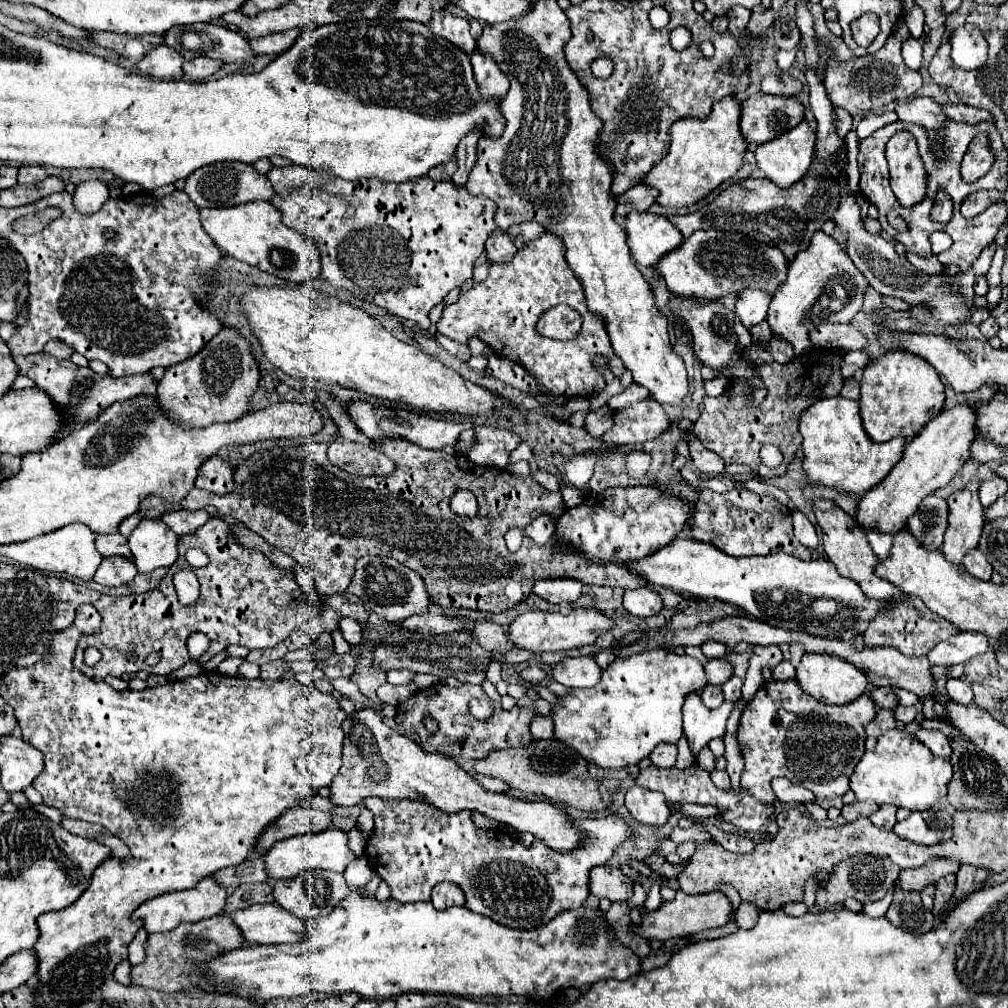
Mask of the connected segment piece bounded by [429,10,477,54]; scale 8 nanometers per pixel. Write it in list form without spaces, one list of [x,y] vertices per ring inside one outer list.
[[[437,10],[433,14],[429,28],[435,36],[441,36],[441,38],[461,46],[461,50],[467,54],[471,54],[477,46],[475,38],[469,34],[469,22],[465,18],[455,18],[455,16],[447,14],[445,10]]]

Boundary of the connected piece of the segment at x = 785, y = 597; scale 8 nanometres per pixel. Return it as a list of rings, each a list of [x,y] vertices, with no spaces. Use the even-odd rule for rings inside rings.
[[[675,538],[655,554],[631,562],[629,566],[641,576],[647,576],[655,588],[663,586],[675,592],[689,592],[703,600],[723,600],[743,608],[759,622],[783,630],[805,630],[807,634],[831,640],[855,640],[867,630],[871,618],[883,610],[889,612],[893,604],[867,598],[853,580],[839,576],[833,562],[827,562],[827,558],[813,558],[811,562],[803,562],[789,554],[733,558],[693,538]]]

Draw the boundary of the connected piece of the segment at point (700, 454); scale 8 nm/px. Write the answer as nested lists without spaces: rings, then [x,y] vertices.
[[[695,440],[695,444],[689,444],[689,452],[691,452],[691,460],[695,468],[701,474],[709,474],[709,476],[725,474],[725,462],[717,454],[705,450],[699,440]]]

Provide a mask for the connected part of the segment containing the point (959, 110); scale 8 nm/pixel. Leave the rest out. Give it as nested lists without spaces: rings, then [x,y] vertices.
[[[951,104],[951,106],[943,106],[945,114],[955,120],[955,122],[965,122],[965,124],[979,124],[979,122],[989,122],[993,120],[991,114],[987,110],[977,110],[973,106],[967,104]]]

